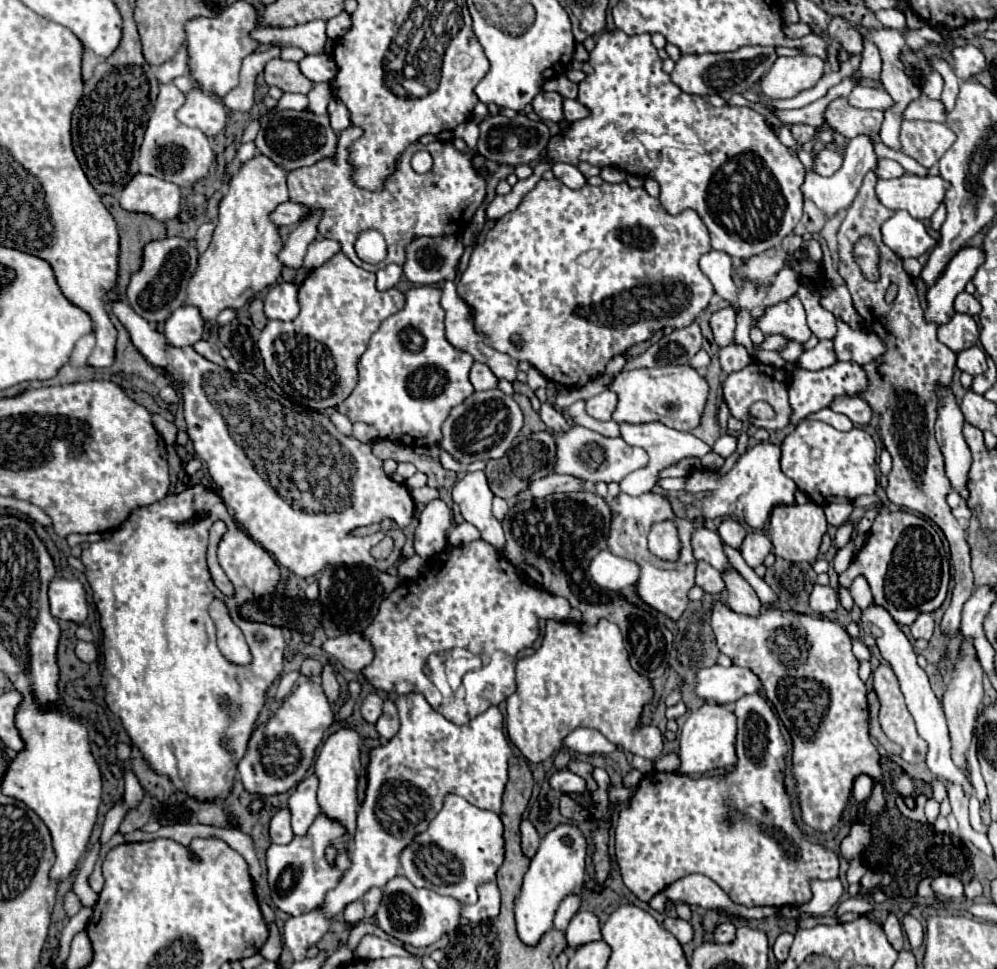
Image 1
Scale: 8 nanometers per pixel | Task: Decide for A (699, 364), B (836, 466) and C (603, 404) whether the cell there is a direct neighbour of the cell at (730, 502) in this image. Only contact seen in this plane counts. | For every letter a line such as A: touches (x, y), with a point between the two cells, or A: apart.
A: apart
B: touches (783, 471)
C: apart

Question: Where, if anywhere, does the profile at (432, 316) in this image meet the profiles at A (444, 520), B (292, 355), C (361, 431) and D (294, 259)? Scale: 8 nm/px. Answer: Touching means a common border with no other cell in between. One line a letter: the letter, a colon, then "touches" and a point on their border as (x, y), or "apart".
A: apart
B: touches (367, 348)
C: touches (369, 425)
D: apart

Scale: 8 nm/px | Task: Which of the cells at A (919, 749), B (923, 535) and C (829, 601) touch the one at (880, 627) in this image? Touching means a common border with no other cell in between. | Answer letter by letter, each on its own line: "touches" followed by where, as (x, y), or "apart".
A: touches (908, 709)
B: touches (887, 611)
C: apart

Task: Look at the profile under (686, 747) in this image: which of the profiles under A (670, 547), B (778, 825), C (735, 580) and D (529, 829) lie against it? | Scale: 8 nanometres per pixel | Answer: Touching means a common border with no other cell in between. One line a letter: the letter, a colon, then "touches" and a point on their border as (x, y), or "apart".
A: apart
B: touches (735, 738)
C: apart
D: apart

